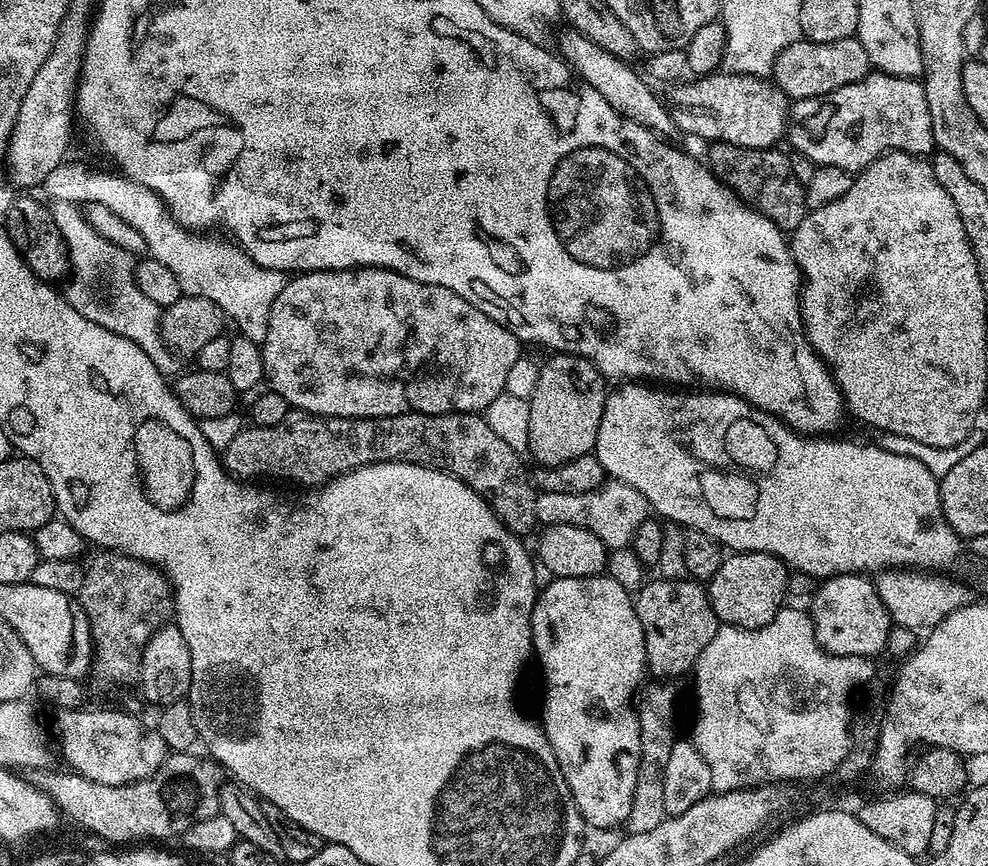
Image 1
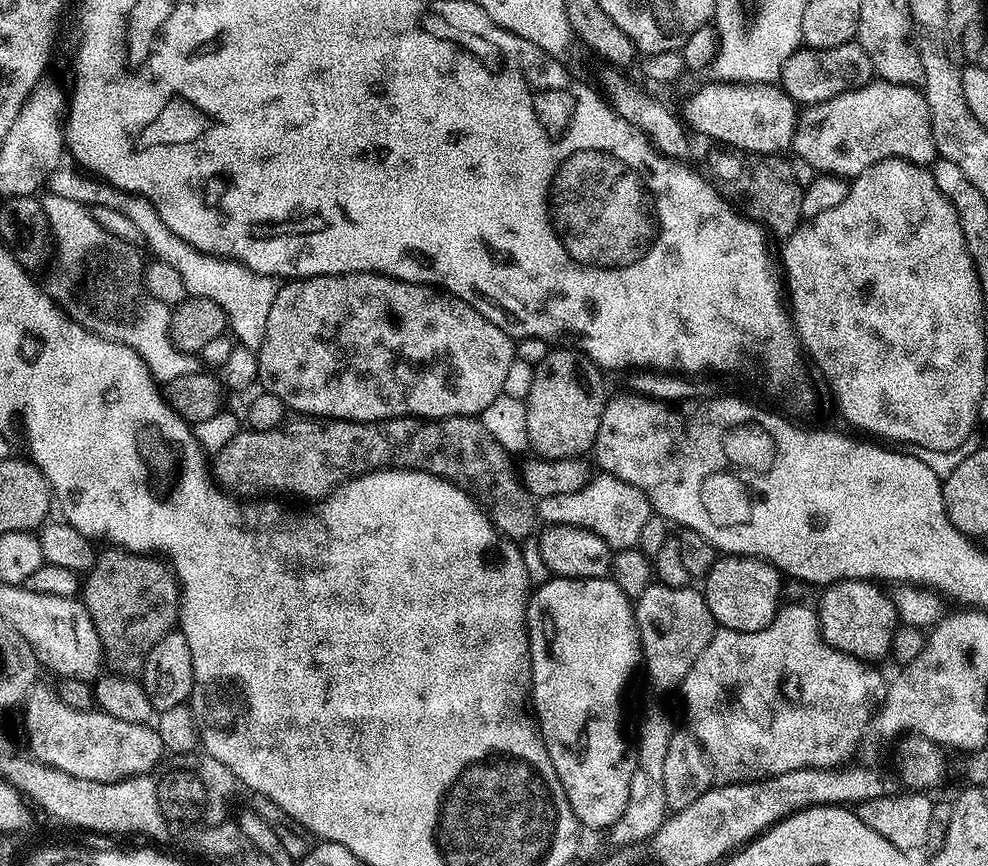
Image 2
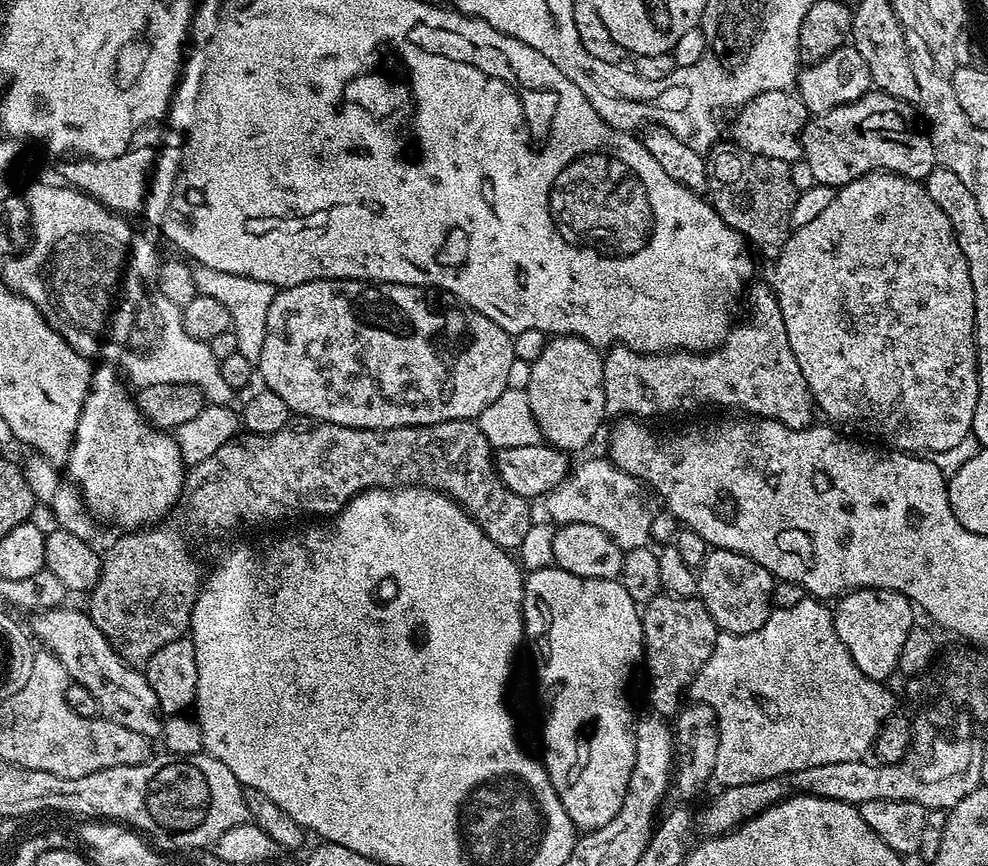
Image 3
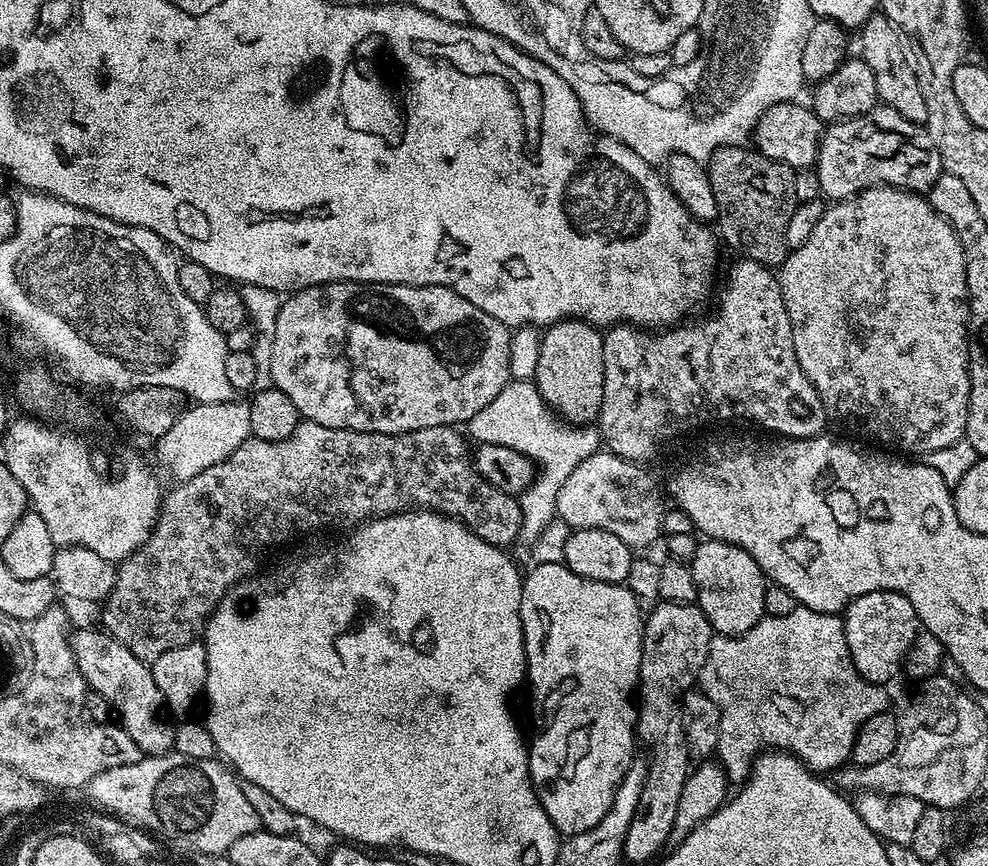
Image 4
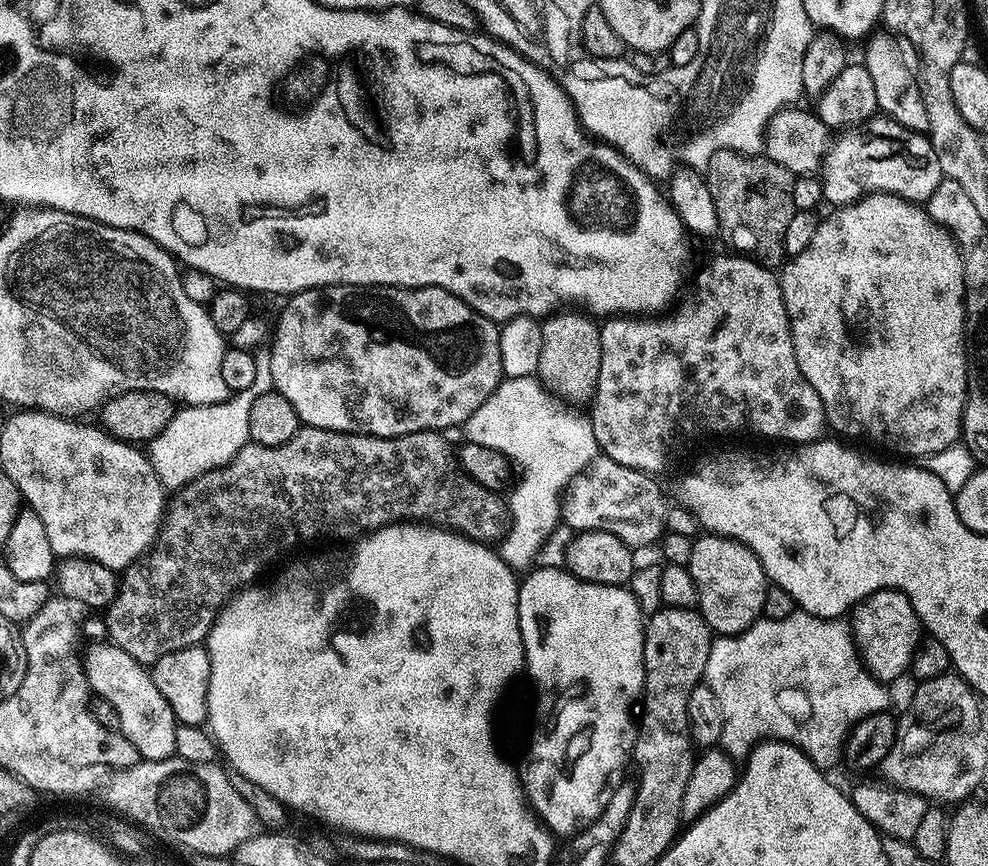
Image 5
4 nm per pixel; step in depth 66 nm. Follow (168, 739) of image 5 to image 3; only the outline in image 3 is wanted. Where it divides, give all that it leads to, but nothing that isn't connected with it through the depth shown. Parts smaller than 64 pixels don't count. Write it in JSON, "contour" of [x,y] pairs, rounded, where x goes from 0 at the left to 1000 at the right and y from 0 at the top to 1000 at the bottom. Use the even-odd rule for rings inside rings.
{"contour":[[[70,700],[37,706],[31,714],[30,730],[37,740],[45,739],[53,751],[58,766],[62,767],[70,784],[76,790],[89,794],[100,811],[102,826],[117,837],[144,846],[152,855],[165,846],[165,828],[160,815],[160,806],[153,796],[149,779],[130,768],[115,751],[112,741],[86,706]]]}

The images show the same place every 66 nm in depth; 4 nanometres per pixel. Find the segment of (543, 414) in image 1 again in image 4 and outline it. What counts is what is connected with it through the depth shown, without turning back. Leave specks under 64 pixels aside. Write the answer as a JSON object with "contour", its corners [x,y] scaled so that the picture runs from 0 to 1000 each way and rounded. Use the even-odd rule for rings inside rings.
{"contour":[[[566,370],[564,374],[554,375],[550,383],[543,406],[540,442],[545,455],[568,486],[576,485],[579,492],[598,491],[609,467],[608,380],[591,370]]]}

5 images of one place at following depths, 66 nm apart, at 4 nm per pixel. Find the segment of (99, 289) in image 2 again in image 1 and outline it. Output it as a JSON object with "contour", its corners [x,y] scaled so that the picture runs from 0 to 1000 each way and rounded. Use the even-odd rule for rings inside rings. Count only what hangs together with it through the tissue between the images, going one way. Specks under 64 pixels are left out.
{"contour":[[[59,232],[52,237],[52,244],[69,285],[71,306],[69,337],[67,336],[69,351],[75,353],[75,358],[79,358],[83,367],[136,395],[149,409],[152,418],[160,423],[162,430],[177,431],[179,412],[166,396],[162,385],[164,356],[141,334],[137,321],[139,297],[123,289],[123,284],[115,284],[111,275],[103,275],[103,270],[99,270],[99,266],[95,266],[95,261],[87,256],[82,237]]]}

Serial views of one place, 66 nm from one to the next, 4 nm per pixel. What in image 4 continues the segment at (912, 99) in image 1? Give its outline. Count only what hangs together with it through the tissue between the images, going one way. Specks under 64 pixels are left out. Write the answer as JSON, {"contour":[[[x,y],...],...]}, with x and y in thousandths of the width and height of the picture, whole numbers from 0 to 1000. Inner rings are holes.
{"contour":[[[888,122],[877,132],[859,139],[848,139],[839,142],[830,158],[830,172],[824,191],[831,211],[831,223],[839,232],[856,231],[871,222],[873,217],[886,217],[888,212],[899,212],[902,217],[915,217],[919,222],[938,223],[943,212],[950,206],[953,191],[949,173],[945,173],[945,159],[941,159],[934,142],[915,136],[909,127]]]}

